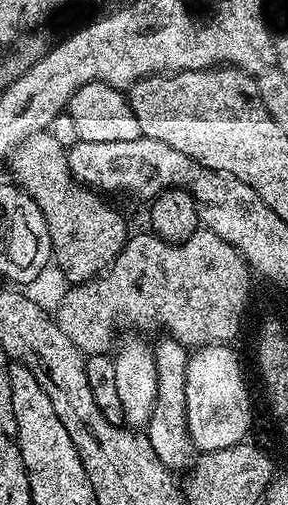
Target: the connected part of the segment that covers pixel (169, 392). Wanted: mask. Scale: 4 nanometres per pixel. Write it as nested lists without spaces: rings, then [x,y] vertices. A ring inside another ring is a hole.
[[[176,341],[164,342],[151,352],[158,374],[158,391],[147,426],[147,438],[151,449],[155,449],[155,457],[159,457],[170,470],[179,471],[185,466],[188,468],[195,459],[193,438],[187,429],[187,365],[191,351]]]

